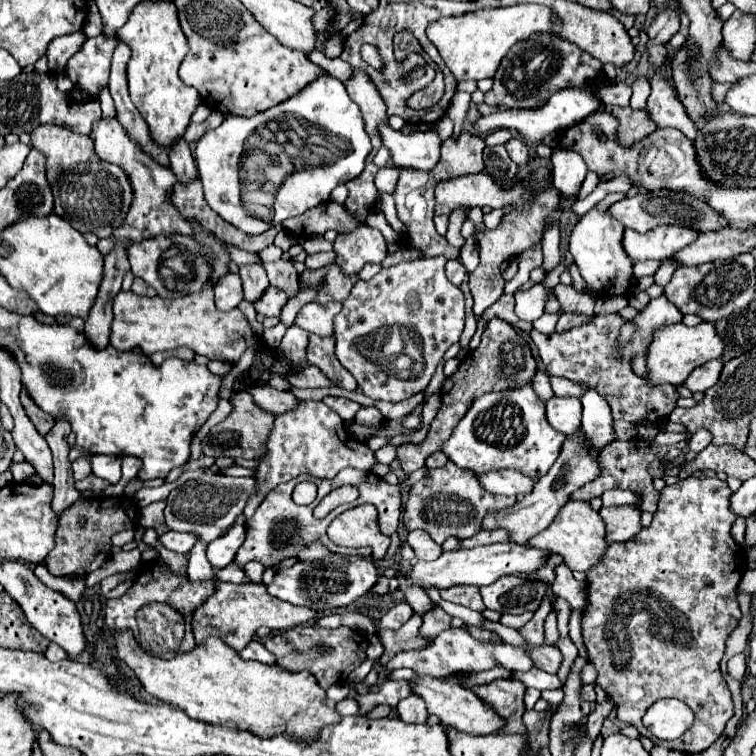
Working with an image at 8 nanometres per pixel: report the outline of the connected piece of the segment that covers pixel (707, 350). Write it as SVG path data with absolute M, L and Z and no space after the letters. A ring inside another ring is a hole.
M673 323L673 325L661 325L653 331L653 339L647 347L647 383L649 385L681 385L683 379L695 369L701 367L703 363L717 359L723 353L723 341L719 339L713 323L699 323L695 327L687 327L683 323Z

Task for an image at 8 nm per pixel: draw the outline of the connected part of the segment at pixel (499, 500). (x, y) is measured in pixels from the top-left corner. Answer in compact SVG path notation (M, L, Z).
M447 461L439 469L427 469L423 479L411 487L405 509L403 509L403 527L407 531L423 529L425 533L431 535L435 543L443 545L447 537L467 539L479 533L481 531L479 523L483 521L483 515L487 511L499 511L503 507L511 507L513 503L515 503L515 497L487 495L487 491L479 487L479 481L471 471L461 469L455 463Z

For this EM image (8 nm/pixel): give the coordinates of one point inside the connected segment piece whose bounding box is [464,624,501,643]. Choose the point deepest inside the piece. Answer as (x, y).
(478, 633)

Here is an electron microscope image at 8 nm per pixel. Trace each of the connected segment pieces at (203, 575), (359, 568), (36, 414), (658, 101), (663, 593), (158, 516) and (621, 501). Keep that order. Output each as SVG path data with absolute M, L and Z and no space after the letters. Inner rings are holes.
M197 541L195 547L189 553L189 565L187 565L187 575L191 579L207 579L207 575L213 575L213 567L205 557L205 549L207 543L205 541Z
M331 553L323 559L297 561L293 567L277 571L273 577L273 583L267 585L267 593L291 605L301 605L301 607L321 613L325 609L353 605L359 597L363 597L377 583L377 579L379 579L379 569L371 559L349 561L343 555Z
M25 387L21 391L21 403L23 403L23 409L27 413L27 417L33 421L35 429L45 435L47 431L51 431L53 423L51 423L51 415L43 415L43 411L39 411L39 407L35 407L35 403L31 403L31 399L27 399L27 390Z
M655 73L651 87L653 87L653 91L647 99L645 109L647 109L649 119L657 125L657 129L673 127L673 129L679 129L689 139L693 139L697 135L697 127L687 117L681 101L677 99L673 85L661 73Z
M689 477L689 479L683 479L675 485L667 485L663 491L661 491L661 497L659 497L659 509L657 513L653 515L653 521L647 529L641 529L631 541L627 543L611 543L601 561L591 567L591 571L587 571L587 605L581 613L581 633L583 633L583 643L587 647L587 653L589 653L589 663L595 665L597 669L597 685L601 685L609 695L615 695L615 707L617 707L617 717L619 721L623 723L629 723L633 725L641 735L649 737L655 745L663 745L667 749L677 749L677 751L683 751L687 755L691 753L699 753L699 751L705 751L725 729L725 723L731 719L733 715L733 701L731 701L731 693L727 691L727 683L725 679L721 677L721 671L719 671L719 661L725 653L725 641L727 637L731 635L731 631L737 627L737 621L739 621L739 603L735 599L735 591L737 591L737 585L745 573L745 565L747 565L747 555L745 555L745 549L741 545L737 545L731 537L731 523L735 521L735 515L731 515L731 509L729 509L729 497L731 497L731 491L727 487L725 481L717 479L717 477ZM669 697L675 697L679 701L683 701L685 705L689 705L695 713L695 719L693 719L693 725L675 741L661 741L657 739L655 735L651 735L645 725L641 723L645 711L657 701L657 699L669 699Z
M163 501L151 503L145 509L141 509L139 511L139 525L153 527L157 531L157 537L161 537L163 533L169 531L169 527L167 527L167 523L163 519L163 509L165 509L165 503Z
M611 489L603 493L603 505L605 507L621 507L621 505L633 505L641 509L641 497L635 491L625 491L625 489Z

